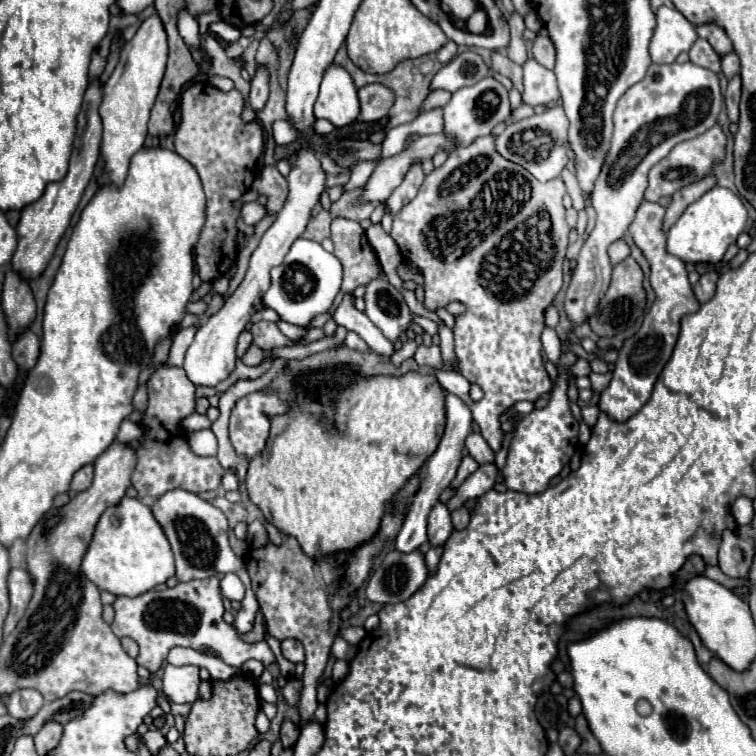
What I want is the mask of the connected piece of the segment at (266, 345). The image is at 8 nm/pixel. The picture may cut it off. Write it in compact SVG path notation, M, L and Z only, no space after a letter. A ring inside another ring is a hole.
M258 321L256 329L252 329L254 343L262 349L274 349L274 347L290 347L290 339L282 335L282 331L276 327L276 323L270 321Z

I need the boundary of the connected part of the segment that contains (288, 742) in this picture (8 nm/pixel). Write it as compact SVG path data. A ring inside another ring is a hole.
M284 719L282 721L282 727L280 727L280 739L282 739L282 745L284 747L292 747L300 737L300 727L298 723L290 721L290 719Z

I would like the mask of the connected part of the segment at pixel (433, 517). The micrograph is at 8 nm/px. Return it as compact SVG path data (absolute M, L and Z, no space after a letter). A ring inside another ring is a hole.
M438 501L428 517L428 543L430 543L430 547L442 547L446 543L446 539L450 537L450 533L452 533L450 511L444 503Z

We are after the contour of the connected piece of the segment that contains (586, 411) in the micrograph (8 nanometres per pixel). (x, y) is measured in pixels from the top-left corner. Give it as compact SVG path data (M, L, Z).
M584 405L584 407L580 409L580 413L582 413L584 423L588 423L588 426L593 427L594 423L596 423L596 419L598 419L600 409L598 409L596 405Z

